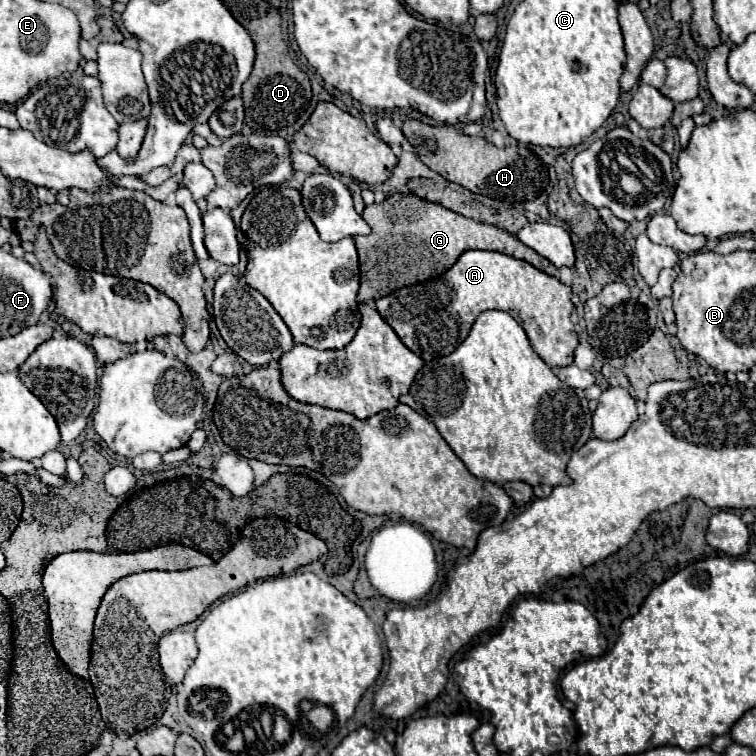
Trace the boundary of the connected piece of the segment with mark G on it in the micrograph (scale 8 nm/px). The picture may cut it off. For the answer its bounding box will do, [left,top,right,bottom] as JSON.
[353,194,559,300]

